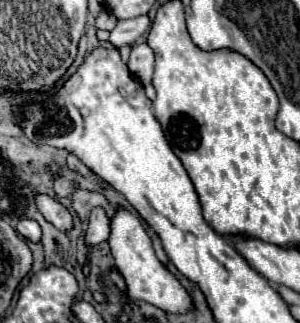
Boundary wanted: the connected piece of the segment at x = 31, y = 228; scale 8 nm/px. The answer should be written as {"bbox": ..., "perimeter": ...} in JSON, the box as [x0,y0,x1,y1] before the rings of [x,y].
{"bbox":[16,220,42,242],"perimeter":[[[20,220],[16,230],[18,230],[20,236],[24,236],[30,242],[40,242],[40,238],[42,238],[42,230],[36,224],[36,220]]]}

